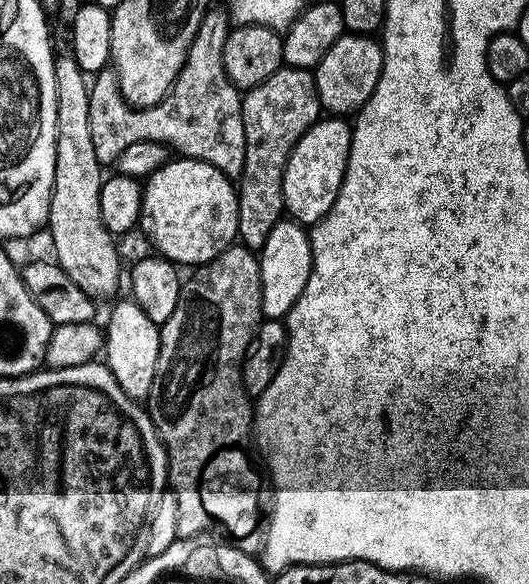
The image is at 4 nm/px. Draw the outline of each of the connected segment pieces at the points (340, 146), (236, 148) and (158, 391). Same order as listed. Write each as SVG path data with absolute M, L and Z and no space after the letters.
M321 118L302 134L284 171L284 206L295 223L314 225L324 219L330 206L334 206L334 198L338 198L346 174L351 145L352 128L344 118Z
M210 10L204 15L198 34L188 48L184 69L161 104L155 104L153 108L134 108L120 97L115 72L95 73L88 90L90 142L94 142L94 154L101 166L115 165L122 150L134 142L162 140L175 151L177 148L181 157L204 160L229 178L240 177L244 169L242 96L224 72L222 54L229 29L224 28L225 13L216 11Z
M233 243L225 252L220 252L214 257L210 263L201 264L195 269L196 272L192 277L185 279L180 286L180 297L174 306L174 312L170 314L170 318L166 323L159 325L160 330L160 349L158 350L158 366L154 370L154 382L152 389L148 392L146 401L147 415L152 418L152 425L156 428L156 435L168 447L168 484L173 488L171 491L175 493L179 499L176 500L176 509L178 510L178 533L181 537L197 535L204 527L210 524L207 514L202 510L202 506L198 504L198 496L190 495L194 491L194 482L198 478L198 470L202 466L202 462L206 460L206 456L216 448L216 446L245 446L249 443L250 437L254 432L254 408L250 403L250 398L244 392L243 386L240 384L240 364L244 361L246 350L252 341L252 335L256 333L257 328L262 323L262 313L260 310L260 262L257 253L251 248L244 247L243 243Z

